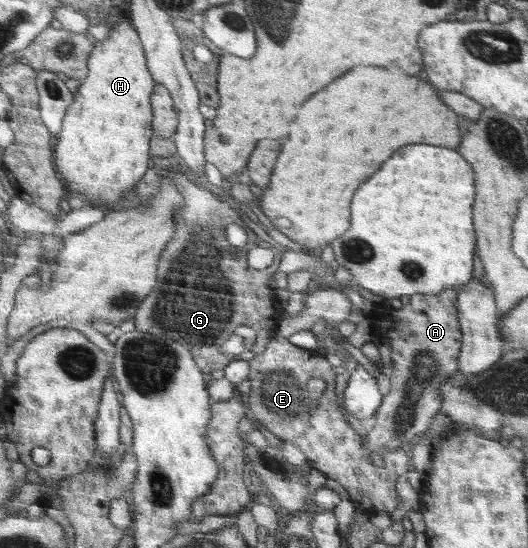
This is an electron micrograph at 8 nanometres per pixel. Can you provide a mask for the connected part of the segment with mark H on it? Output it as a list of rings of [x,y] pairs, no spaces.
[[[121,18],[104,41],[94,41],[94,48],[87,59],[87,76],[81,80],[74,101],[67,109],[60,133],[57,134],[55,167],[67,179],[70,191],[77,191],[83,198],[96,198],[101,203],[118,203],[128,193],[132,195],[136,184],[148,169],[150,153],[150,123],[154,123],[151,95],[158,81],[147,67],[146,52],[139,34],[129,19]]]

